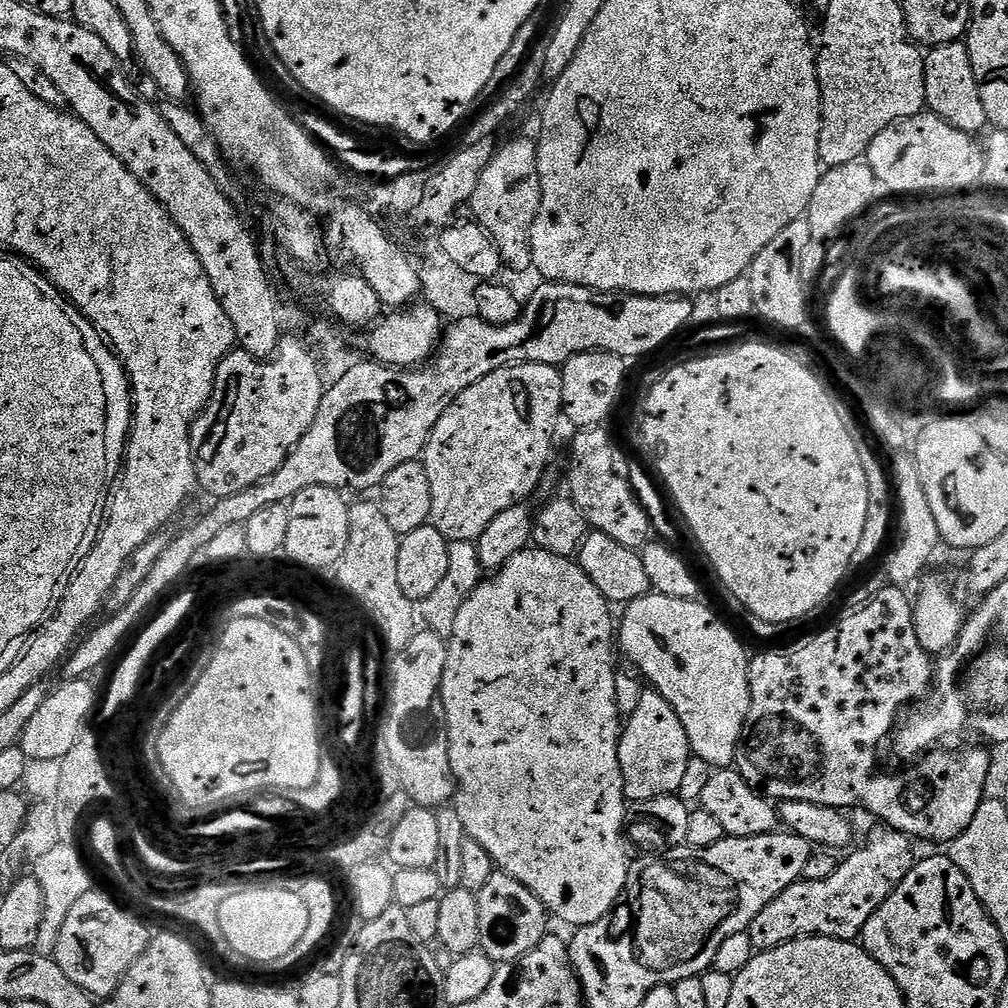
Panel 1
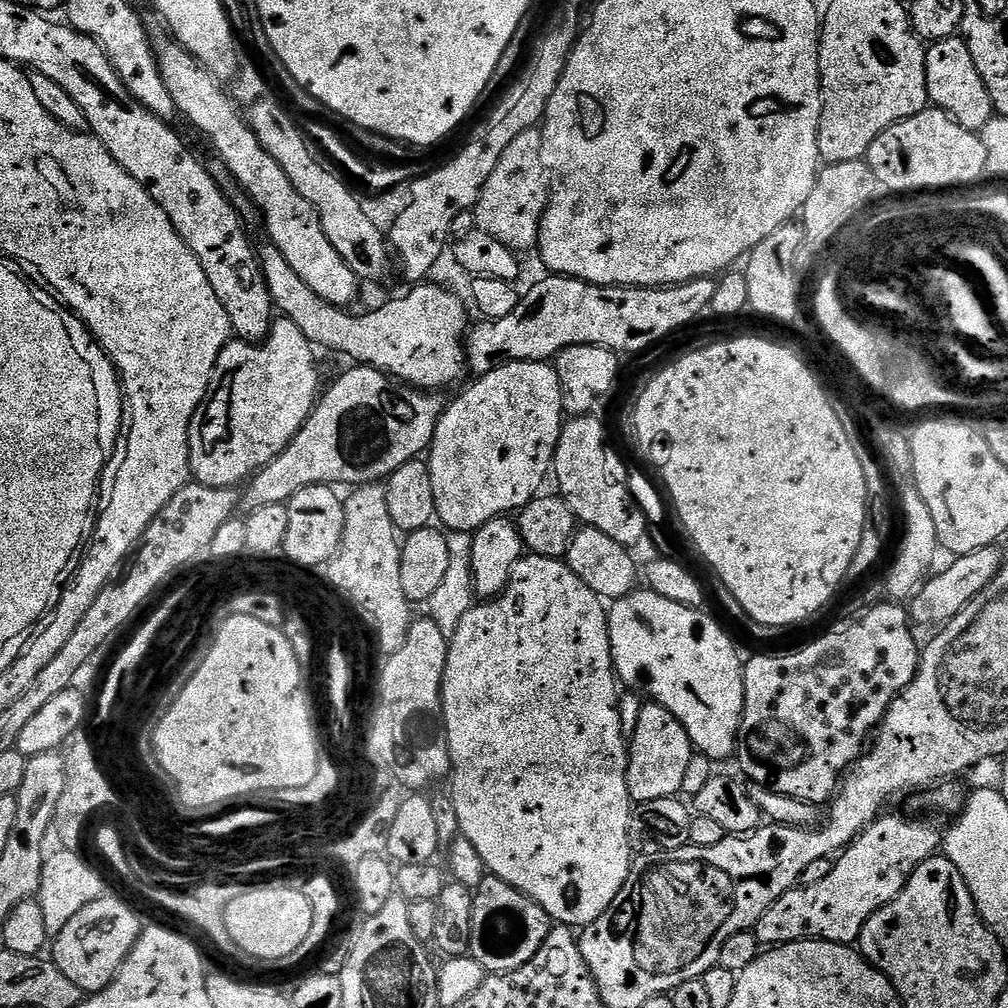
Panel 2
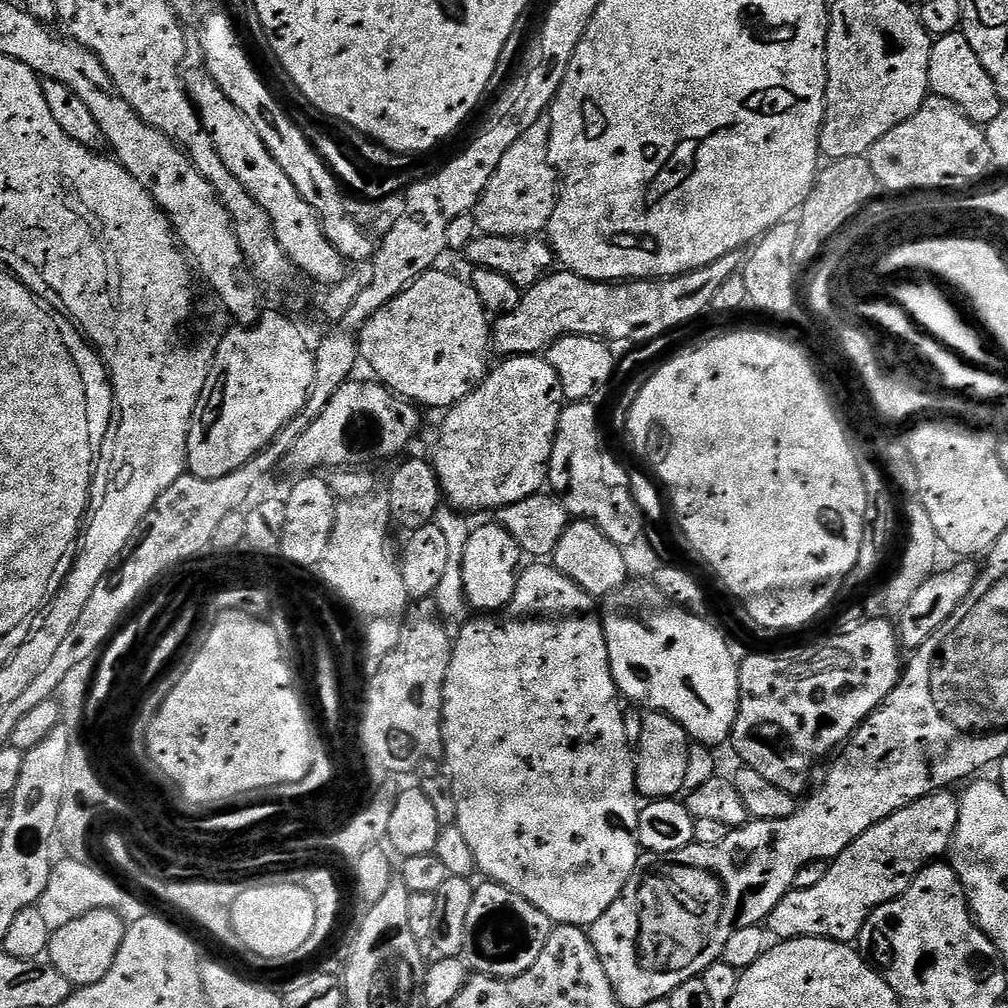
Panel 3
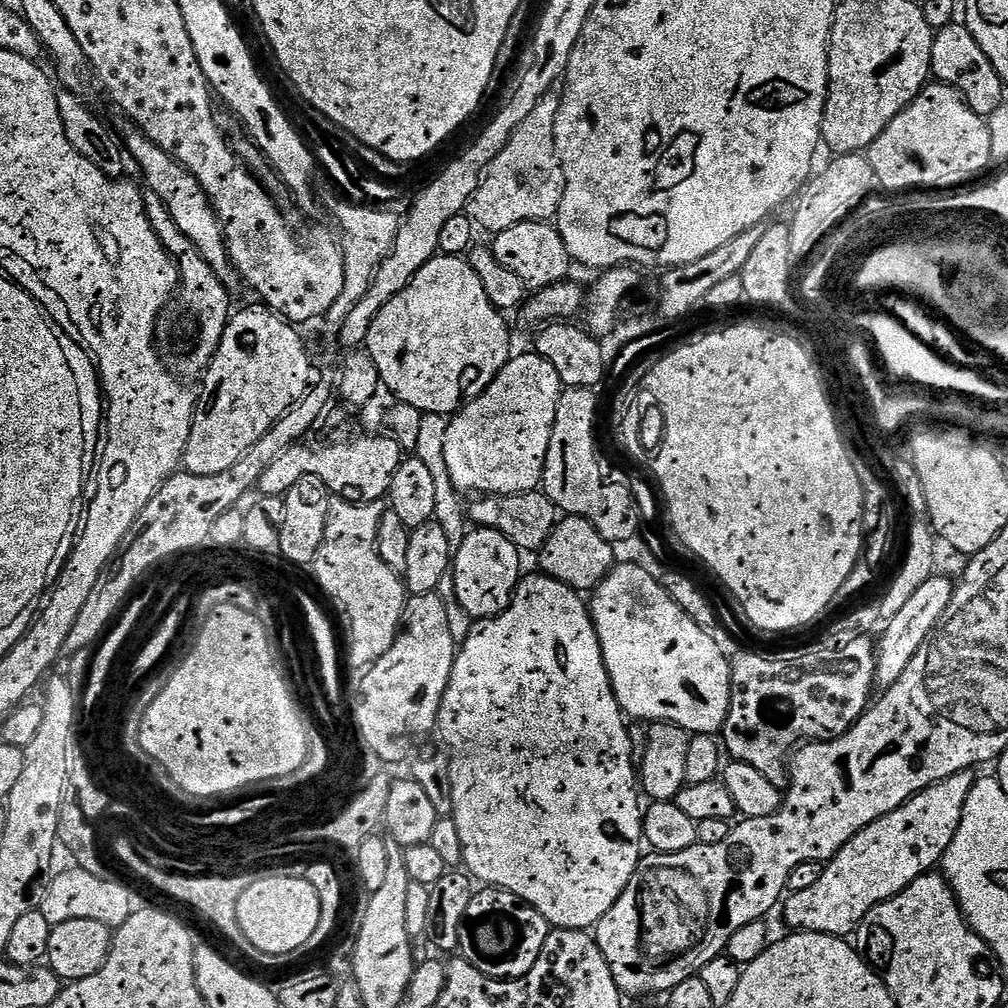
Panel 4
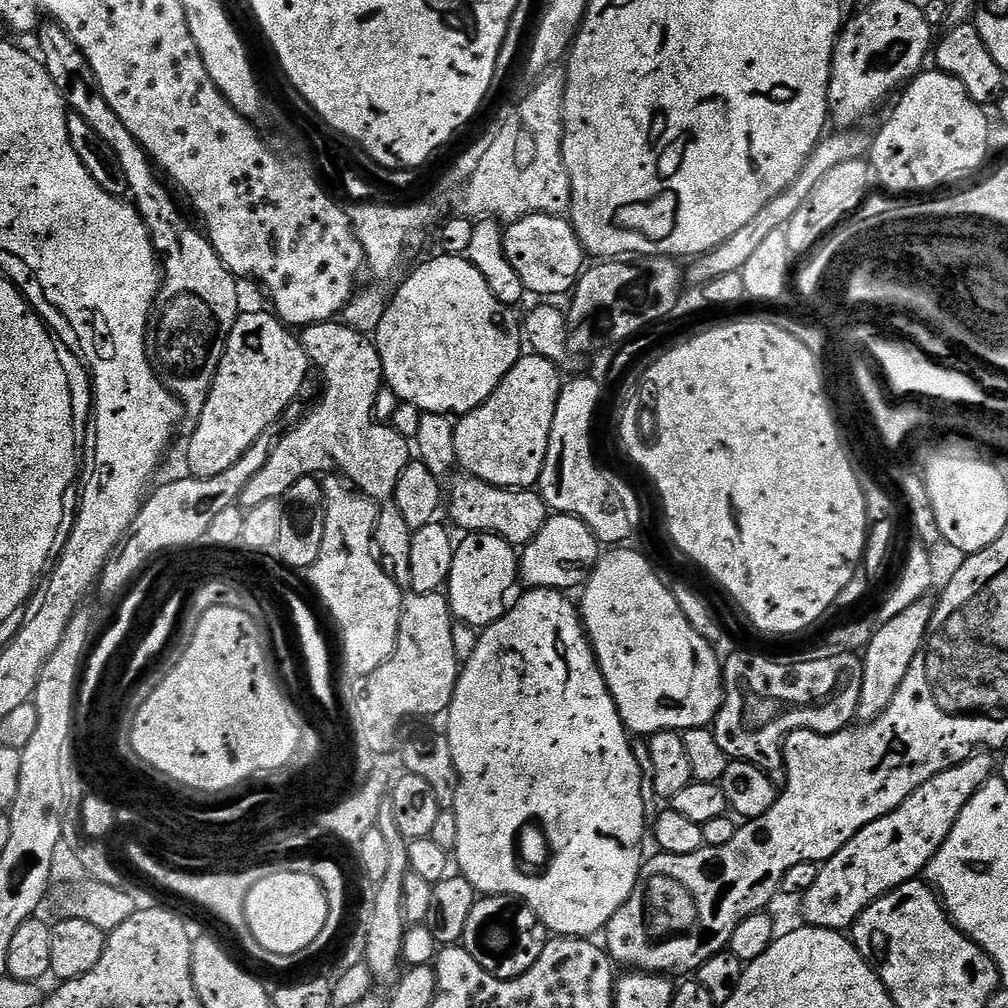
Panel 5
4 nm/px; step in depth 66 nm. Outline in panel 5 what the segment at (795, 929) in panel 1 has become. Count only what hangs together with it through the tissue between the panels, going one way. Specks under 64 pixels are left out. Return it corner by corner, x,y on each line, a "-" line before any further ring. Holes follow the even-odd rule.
988,750
973,752
970,758
942,770
930,782
922,782
902,806
890,814
862,826
838,854
819,865
820,873
802,897
805,925
813,928
829,928
835,932
851,929
857,918
888,892
898,886
917,879
927,869
928,863
938,854
946,842
958,814
978,794
978,790
997,771
997,761
992,761
993,753

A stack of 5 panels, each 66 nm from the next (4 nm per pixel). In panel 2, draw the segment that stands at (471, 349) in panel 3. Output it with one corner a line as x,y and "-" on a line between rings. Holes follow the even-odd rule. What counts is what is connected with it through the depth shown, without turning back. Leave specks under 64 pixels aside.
261,240
261,244
255,245
256,256
260,260
260,269
266,278
275,311
283,319
294,322
294,326
298,326
298,330
302,330
302,334
306,334
313,345
320,347
321,344
324,348
333,348
336,352
353,356
357,365
377,368
379,372
386,372
389,376
421,390
444,390
440,388
448,388
455,380
463,378
464,372
466,373
466,337
470,331
470,323
468,324
468,312
464,309
463,302
454,293
439,288
433,282
421,282
409,287
409,292
401,300
392,300
365,316
351,316
343,307
326,302
321,296
314,294
314,290
310,290
310,286
306,286
306,282
302,282
302,278
294,274
294,266
290,266
290,262
282,258
282,250
278,250
272,240

